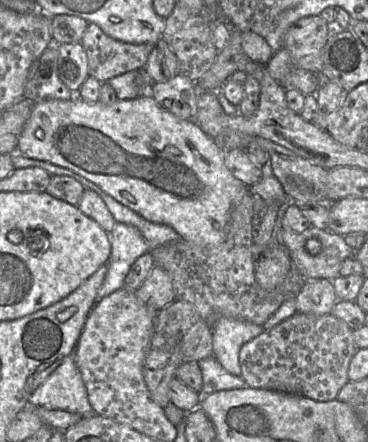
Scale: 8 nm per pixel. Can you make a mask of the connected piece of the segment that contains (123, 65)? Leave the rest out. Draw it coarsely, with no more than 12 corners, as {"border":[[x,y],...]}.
{"border":[[94,23],[80,43],[101,83],[143,69],[153,46],[116,40]]}

